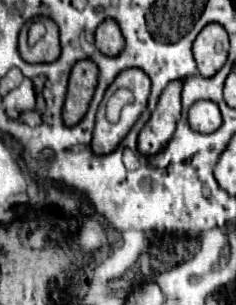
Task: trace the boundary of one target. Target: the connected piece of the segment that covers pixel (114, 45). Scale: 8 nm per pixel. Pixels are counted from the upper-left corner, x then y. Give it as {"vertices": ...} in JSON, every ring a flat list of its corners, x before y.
{"vertices":[[106,19,96,29,96,47,110,57,116,57,124,47,124,37,114,19]]}

